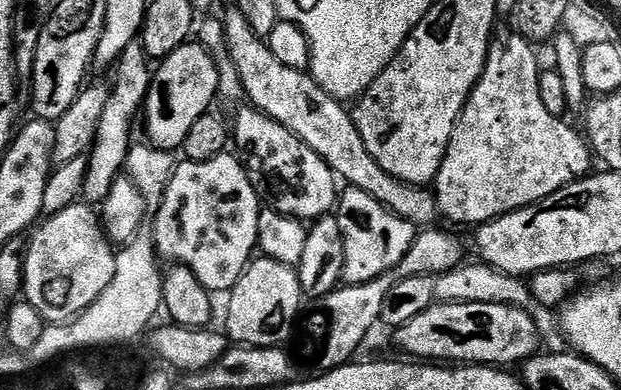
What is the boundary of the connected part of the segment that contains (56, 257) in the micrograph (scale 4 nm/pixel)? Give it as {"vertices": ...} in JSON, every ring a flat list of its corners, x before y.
{"vertices":[[73,204,67,206,65,210,45,217,35,227,35,230,36,235,33,236,32,243,31,240,27,243,23,253,23,297,30,304,34,304,34,308,38,308,38,312,44,318,45,323,71,322,87,306,94,304,94,300,98,300,98,296,102,296,104,291,106,281,106,266,104,270,106,235,104,227,97,211,91,205]]}

